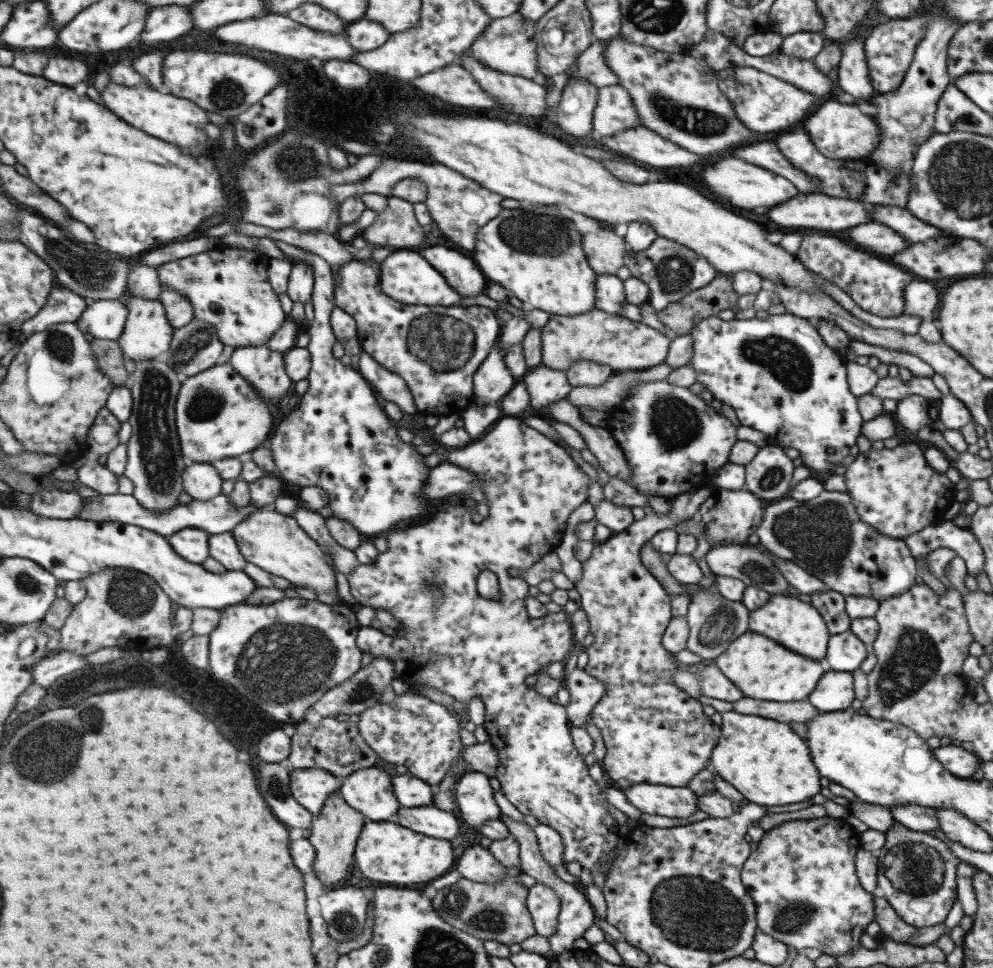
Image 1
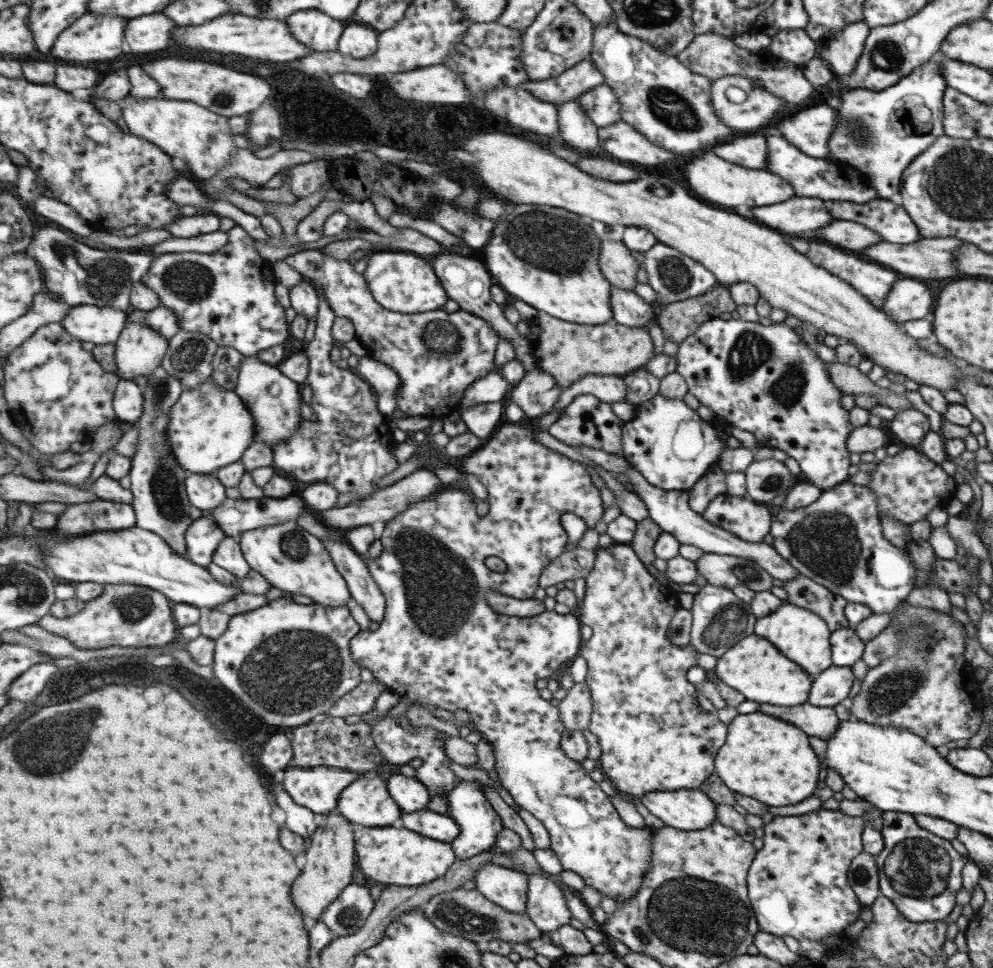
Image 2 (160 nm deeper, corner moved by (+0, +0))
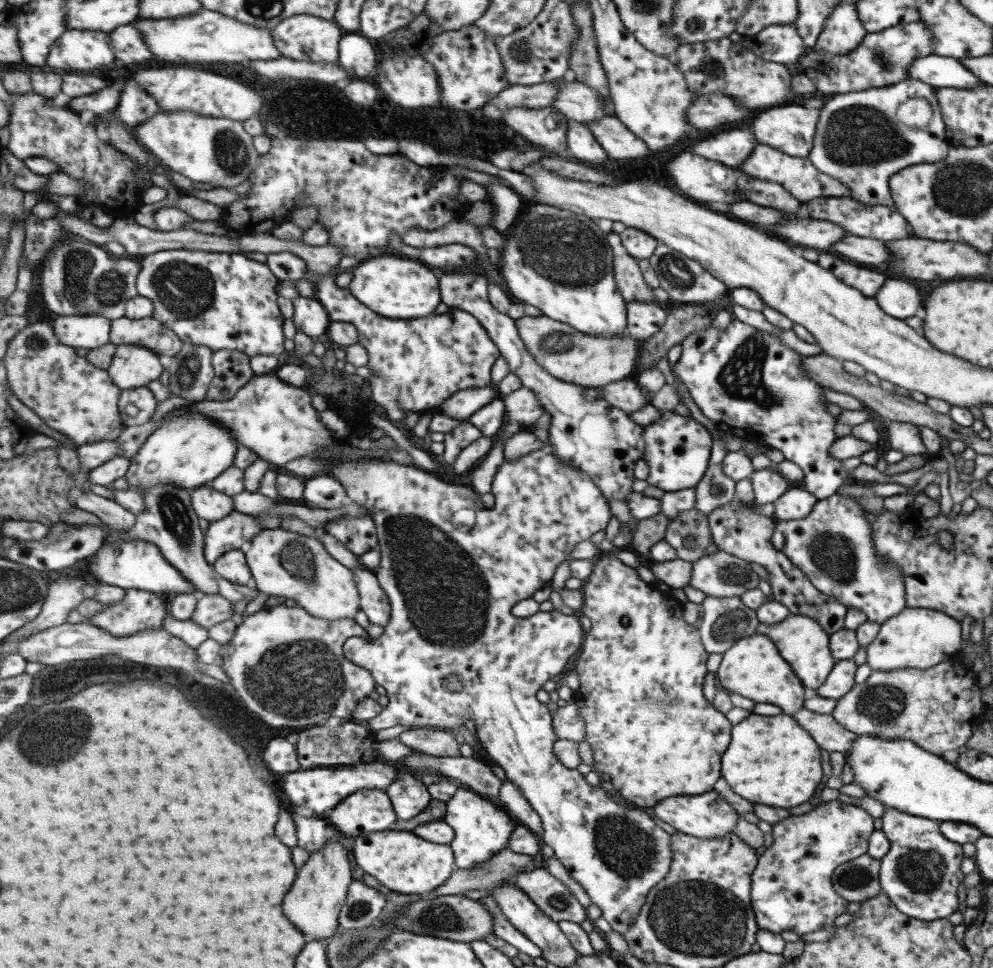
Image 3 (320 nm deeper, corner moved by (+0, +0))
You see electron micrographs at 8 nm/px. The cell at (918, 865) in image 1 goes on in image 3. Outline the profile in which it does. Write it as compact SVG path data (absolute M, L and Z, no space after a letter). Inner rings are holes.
M886 808L881 816L880 831L887 837L890 847L880 858L878 883L880 892L887 895L894 907L909 918L917 920L937 920L949 916L957 908L957 885L964 879L960 869L963 853L961 845L947 840L939 830L938 821L913 816Z

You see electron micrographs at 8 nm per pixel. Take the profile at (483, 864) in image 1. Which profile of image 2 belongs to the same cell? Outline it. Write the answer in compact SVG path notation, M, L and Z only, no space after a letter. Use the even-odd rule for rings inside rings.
M484 864L474 874L476 891L493 904L509 912L526 913L527 877L521 871L514 871L495 865Z

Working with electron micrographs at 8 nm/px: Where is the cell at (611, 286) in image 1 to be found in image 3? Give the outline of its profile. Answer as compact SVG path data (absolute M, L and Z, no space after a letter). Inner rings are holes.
M626 302L627 337L640 343L645 342L660 329L666 317L666 311L651 302Z

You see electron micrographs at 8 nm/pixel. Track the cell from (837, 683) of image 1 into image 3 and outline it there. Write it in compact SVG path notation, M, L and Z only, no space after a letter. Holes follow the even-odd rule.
M852 659L835 661L826 681L815 690L816 695L834 701L841 698L854 685L855 671L856 664Z

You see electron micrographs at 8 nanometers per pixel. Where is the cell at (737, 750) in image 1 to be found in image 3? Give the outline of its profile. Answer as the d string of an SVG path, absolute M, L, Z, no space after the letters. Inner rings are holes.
M749 714L731 728L731 742L721 756L721 776L737 796L749 802L788 810L813 796L821 780L819 756L817 744L791 716Z

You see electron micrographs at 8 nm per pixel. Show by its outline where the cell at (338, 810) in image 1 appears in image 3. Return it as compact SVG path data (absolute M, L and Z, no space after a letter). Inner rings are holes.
M328 842L321 850L311 853L306 862L299 870L299 880L287 894L283 908L287 908L287 916L291 916L291 922L312 941L325 940L340 930L339 915L355 878L347 850L339 842Z

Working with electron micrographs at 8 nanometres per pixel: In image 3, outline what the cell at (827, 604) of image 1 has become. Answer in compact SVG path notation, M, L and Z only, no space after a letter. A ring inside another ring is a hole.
M737 499L714 508L706 517L710 537L718 551L747 563L758 564L765 569L771 587L769 599L783 604L790 614L811 617L828 635L843 629L844 616L848 608L815 589L805 574L771 545L775 520L761 516L758 512L754 512L750 504L741 503Z

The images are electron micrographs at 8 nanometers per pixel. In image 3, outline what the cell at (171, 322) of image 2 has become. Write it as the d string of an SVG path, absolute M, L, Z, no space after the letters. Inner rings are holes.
M155 317L133 320L118 318L113 321L111 343L141 344L145 348L157 351L159 356L175 356L183 347L184 342L173 330Z

